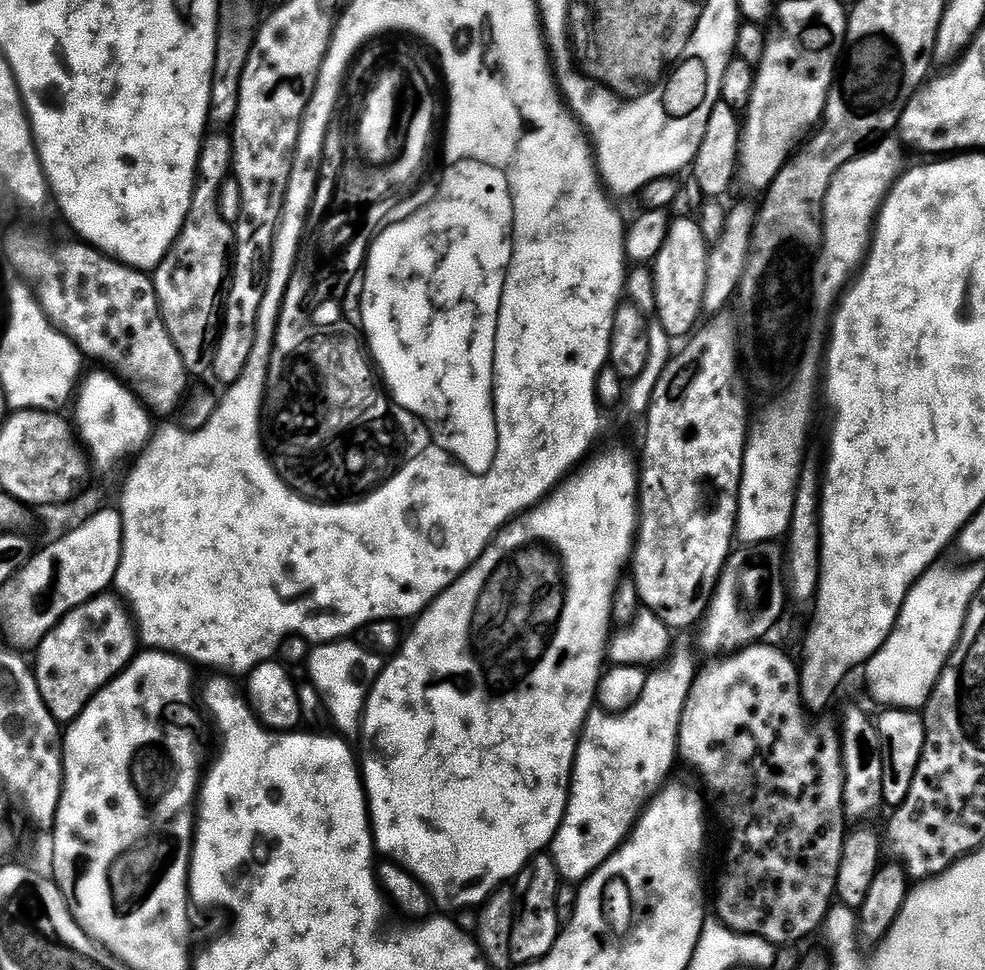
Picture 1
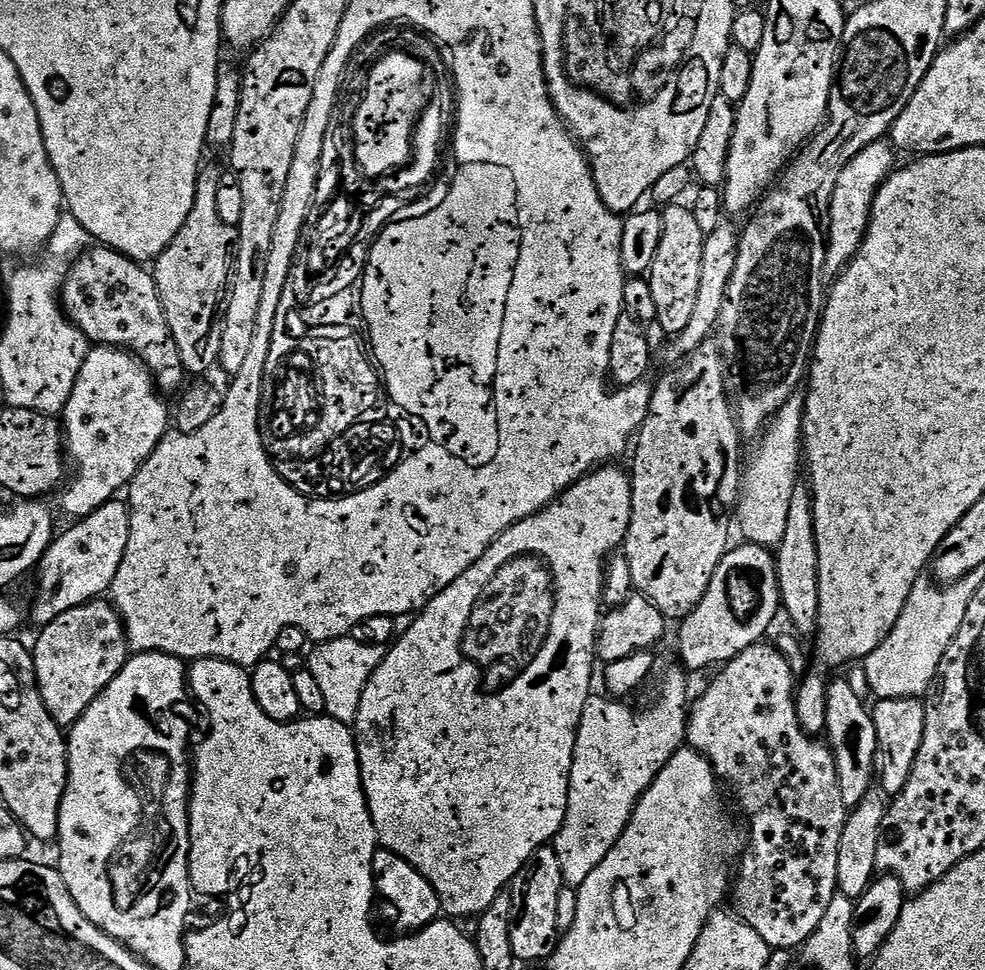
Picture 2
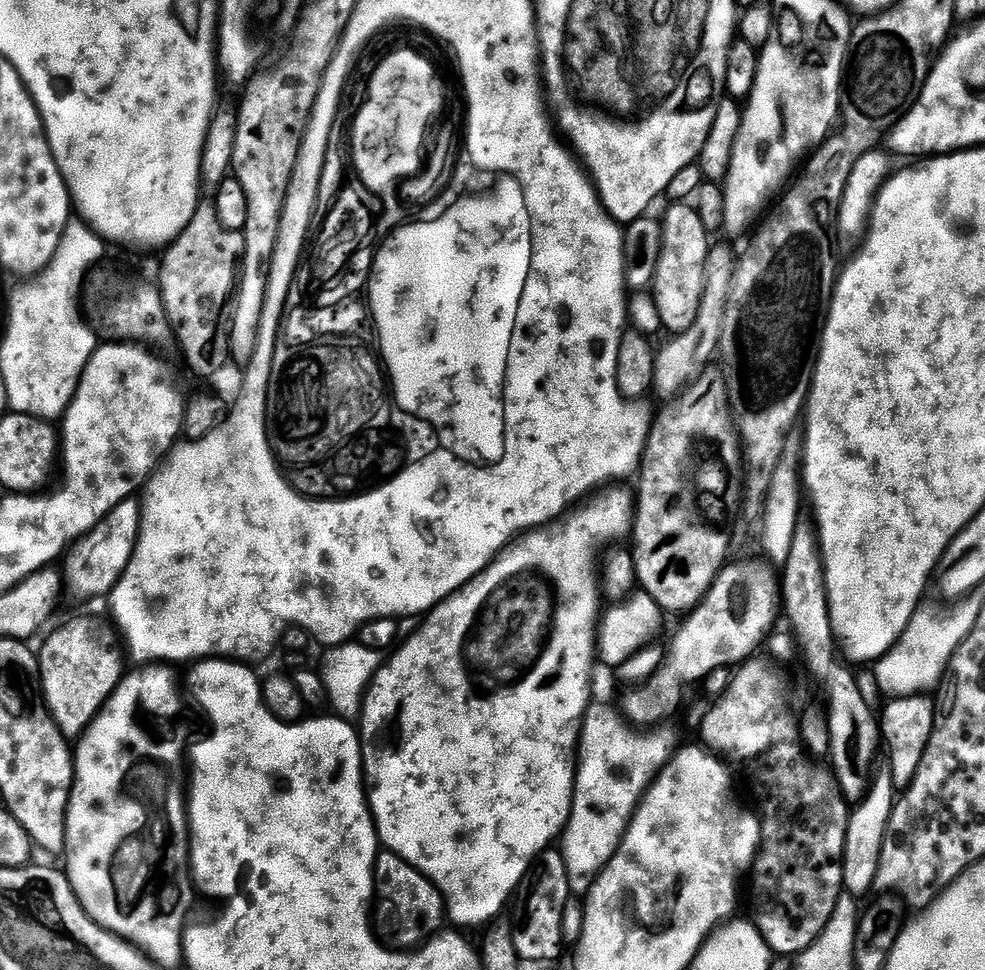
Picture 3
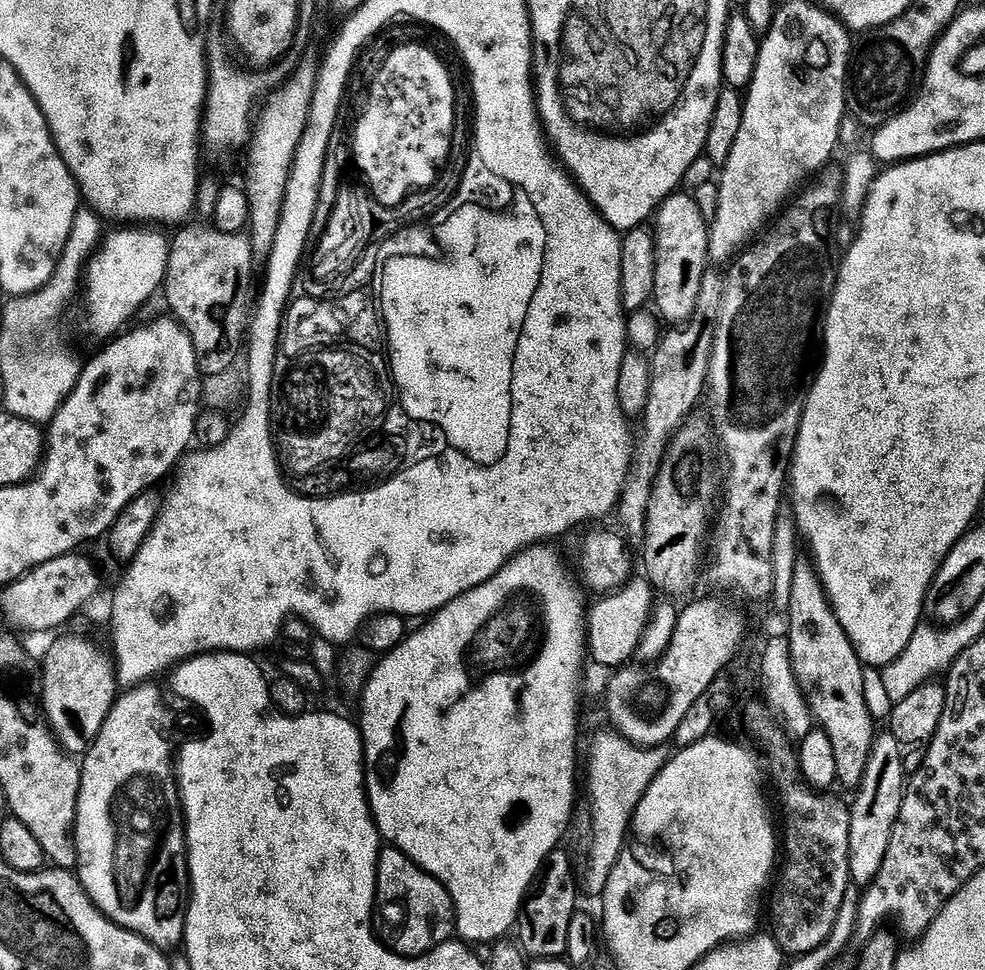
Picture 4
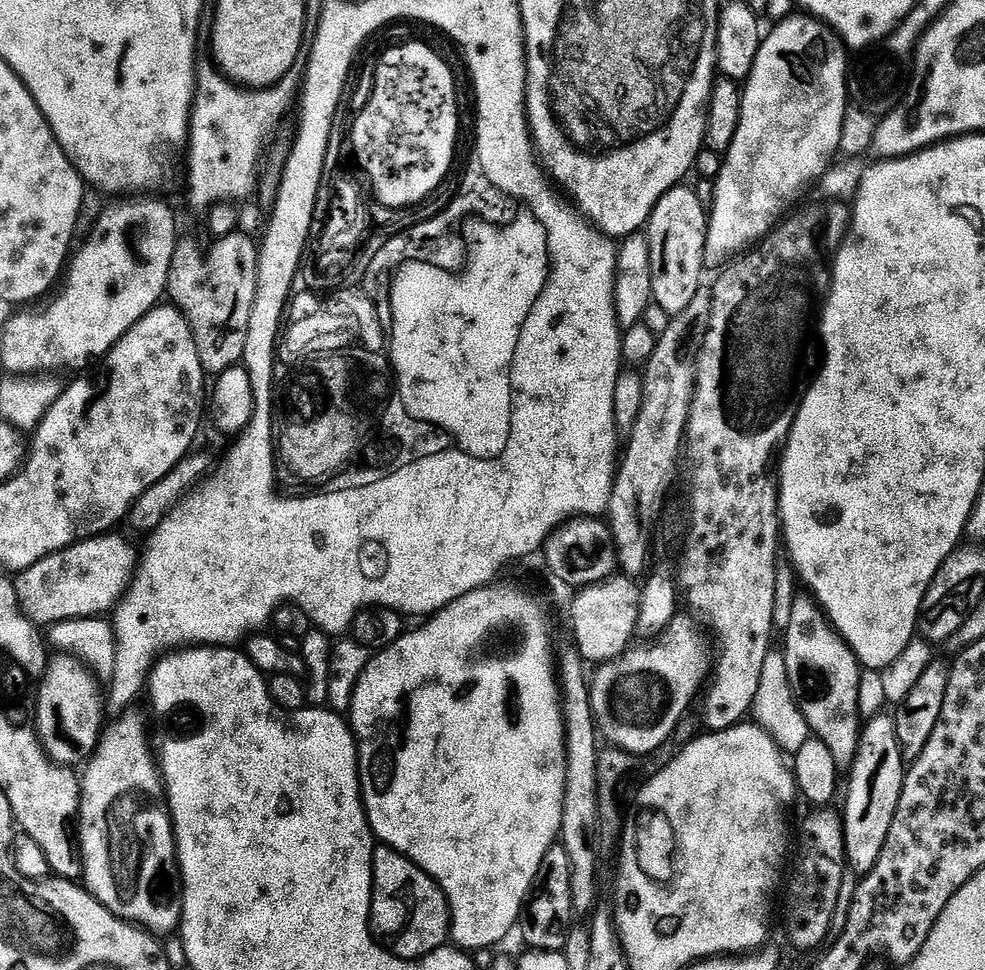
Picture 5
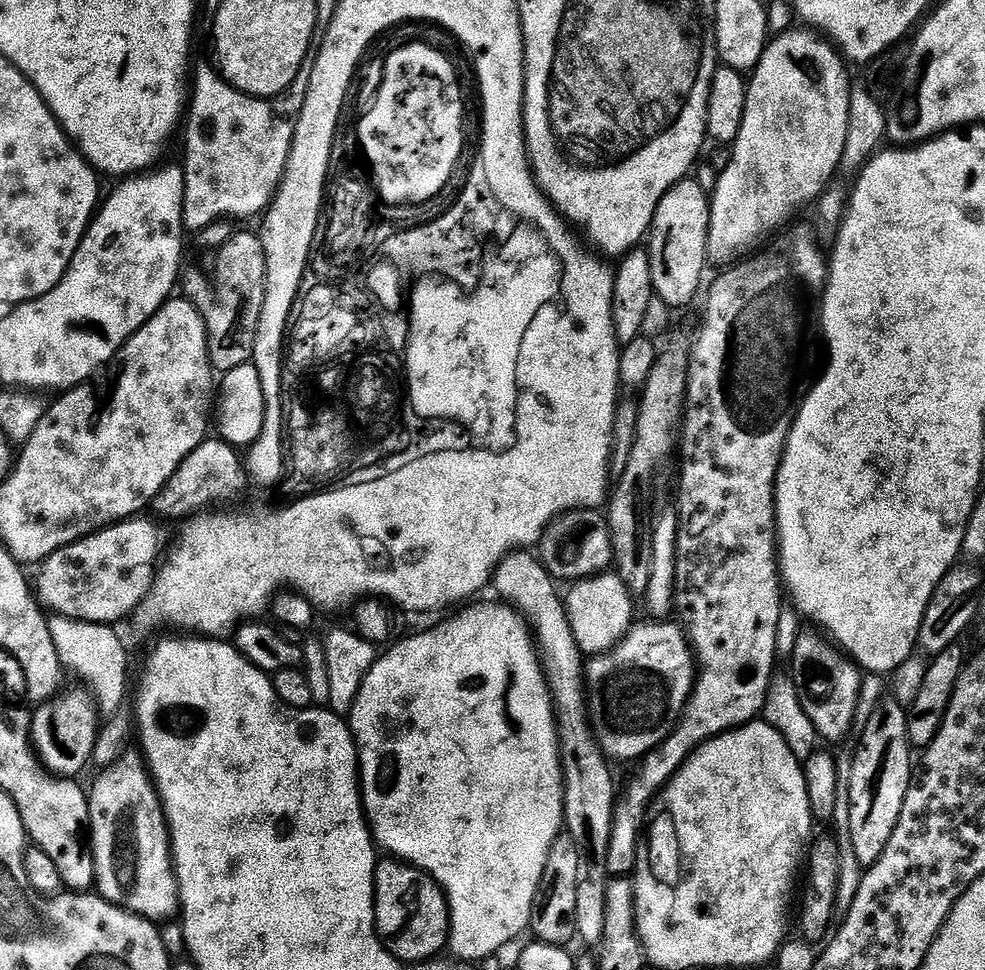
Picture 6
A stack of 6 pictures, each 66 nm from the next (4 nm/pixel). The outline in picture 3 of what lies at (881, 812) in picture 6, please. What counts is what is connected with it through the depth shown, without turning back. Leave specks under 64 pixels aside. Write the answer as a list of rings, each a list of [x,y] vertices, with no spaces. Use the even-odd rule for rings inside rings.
[[[882,760],[877,761],[872,774],[870,782],[872,786],[868,796],[849,815],[846,846],[843,854],[845,891],[856,898],[864,895],[868,890],[870,892],[875,885],[882,842],[885,840],[885,831],[888,829],[889,818],[892,816],[893,806],[896,801],[891,763],[882,762]]]

